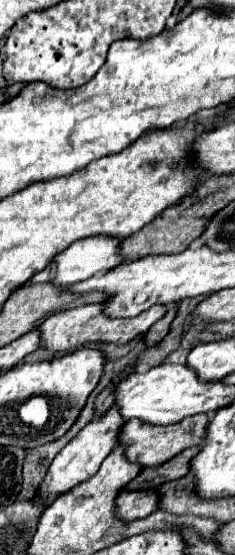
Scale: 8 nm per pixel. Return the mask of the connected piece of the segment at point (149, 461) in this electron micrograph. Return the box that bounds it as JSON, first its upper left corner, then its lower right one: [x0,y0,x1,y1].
[117,414,209,466]

